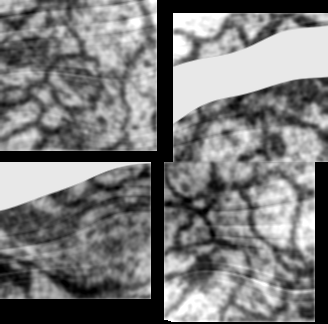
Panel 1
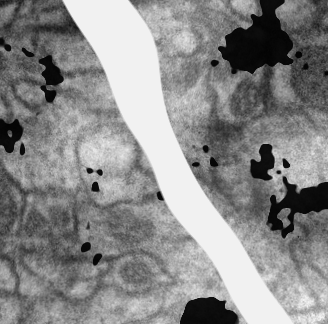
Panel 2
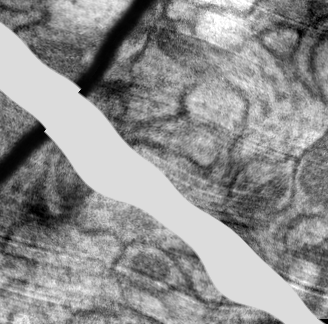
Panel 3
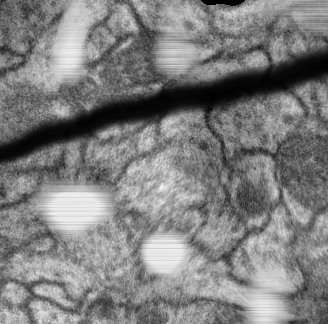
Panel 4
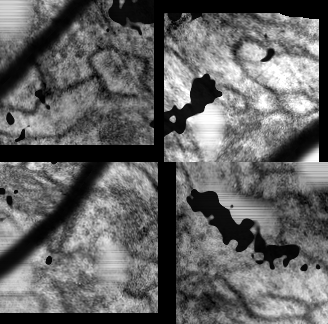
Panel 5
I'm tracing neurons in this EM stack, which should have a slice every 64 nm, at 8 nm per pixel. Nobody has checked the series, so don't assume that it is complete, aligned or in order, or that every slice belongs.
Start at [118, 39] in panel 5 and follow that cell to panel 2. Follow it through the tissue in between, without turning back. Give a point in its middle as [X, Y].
[151, 228]

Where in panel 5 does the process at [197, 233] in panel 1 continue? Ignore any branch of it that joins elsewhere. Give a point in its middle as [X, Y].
[230, 98]

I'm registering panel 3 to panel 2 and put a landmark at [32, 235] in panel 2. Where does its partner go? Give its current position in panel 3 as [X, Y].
[276, 197]

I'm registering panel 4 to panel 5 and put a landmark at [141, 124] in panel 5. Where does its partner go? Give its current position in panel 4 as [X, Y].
[140, 315]

